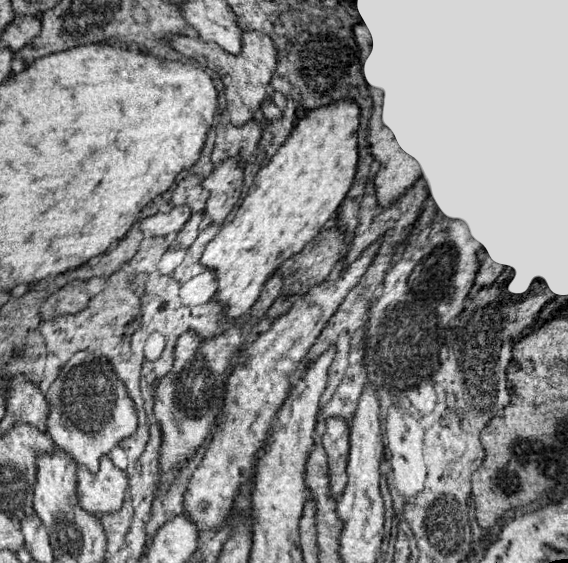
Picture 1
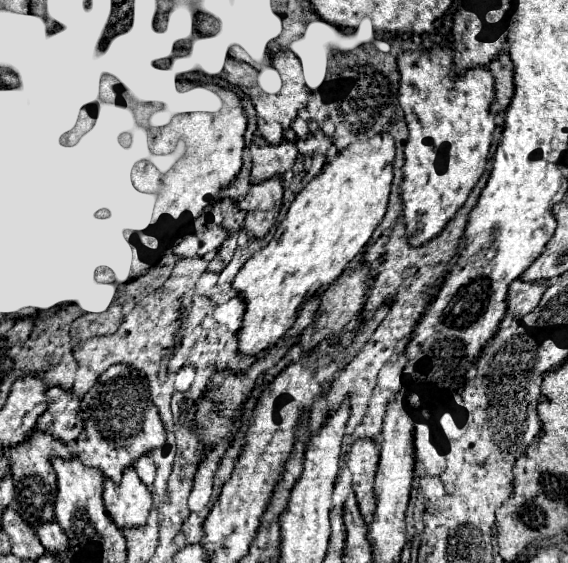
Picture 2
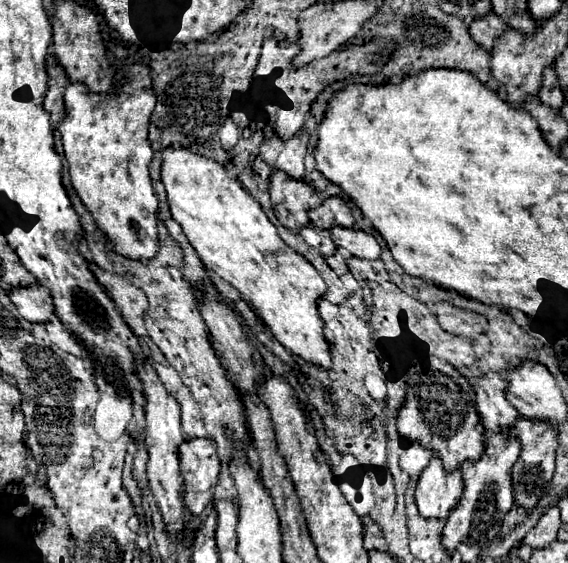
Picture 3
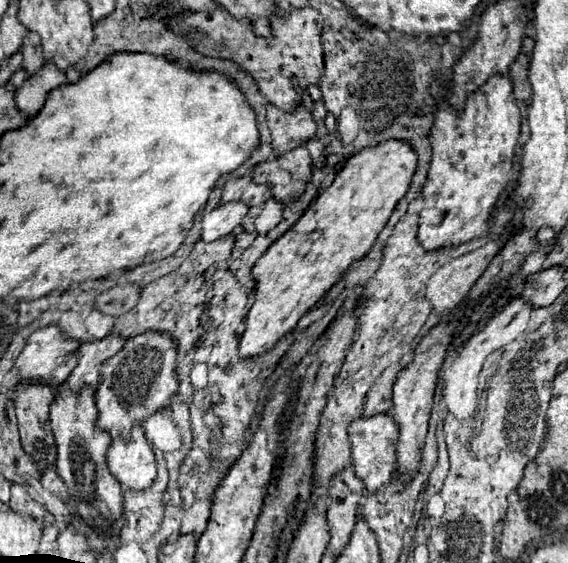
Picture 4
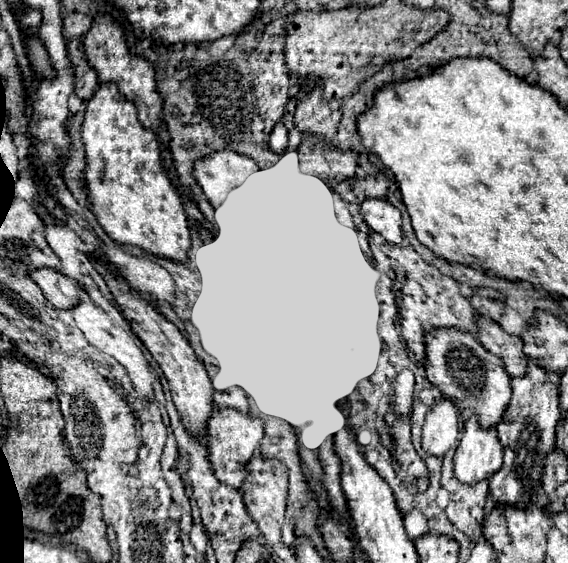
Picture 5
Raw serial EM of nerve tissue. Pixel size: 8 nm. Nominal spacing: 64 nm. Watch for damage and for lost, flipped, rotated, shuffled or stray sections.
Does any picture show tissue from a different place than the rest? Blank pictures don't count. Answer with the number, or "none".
none

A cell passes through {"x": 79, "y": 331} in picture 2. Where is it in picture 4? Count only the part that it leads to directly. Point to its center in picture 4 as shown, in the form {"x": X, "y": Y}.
{"x": 115, "y": 303}

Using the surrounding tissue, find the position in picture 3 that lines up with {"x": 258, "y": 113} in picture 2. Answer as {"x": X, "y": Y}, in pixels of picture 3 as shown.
{"x": 297, "y": 114}

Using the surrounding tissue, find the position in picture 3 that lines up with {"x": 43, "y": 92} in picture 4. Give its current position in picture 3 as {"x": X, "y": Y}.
{"x": 535, "y": 118}

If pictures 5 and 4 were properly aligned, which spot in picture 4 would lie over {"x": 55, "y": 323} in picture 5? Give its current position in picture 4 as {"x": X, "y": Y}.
{"x": 554, "y": 319}

